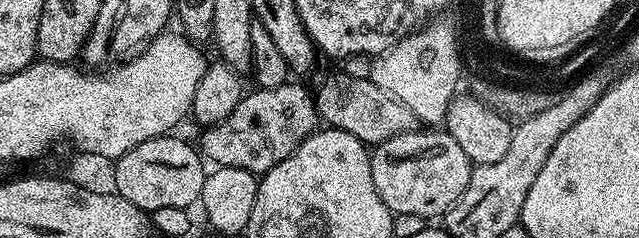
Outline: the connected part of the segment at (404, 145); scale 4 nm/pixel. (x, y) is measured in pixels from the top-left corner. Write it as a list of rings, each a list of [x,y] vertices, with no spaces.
[[[414,129],[399,133],[372,148],[369,164],[375,189],[394,215],[415,213],[426,217],[444,216],[445,212],[451,209],[451,205],[455,205],[455,201],[463,197],[463,189],[467,189],[475,166],[467,153],[463,153],[463,148],[456,143],[455,137],[451,137],[444,129]]]

